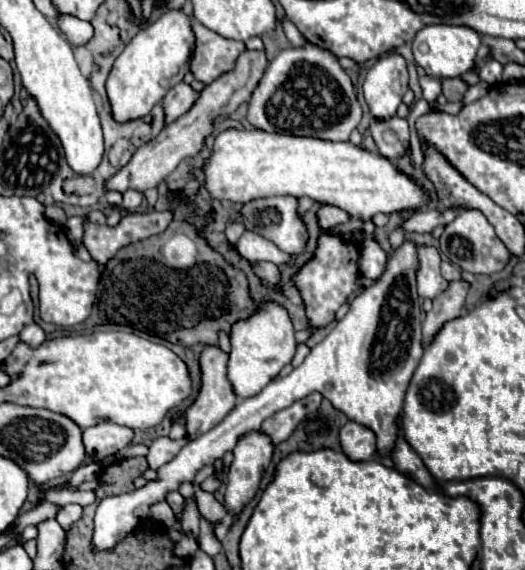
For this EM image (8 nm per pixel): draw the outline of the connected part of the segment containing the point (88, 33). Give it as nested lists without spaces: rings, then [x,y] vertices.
[[[60,16],[58,18],[58,24],[62,28],[62,32],[76,44],[76,46],[82,46],[86,44],[90,38],[92,38],[92,26],[88,22],[82,22],[78,18],[72,18],[72,16]]]

